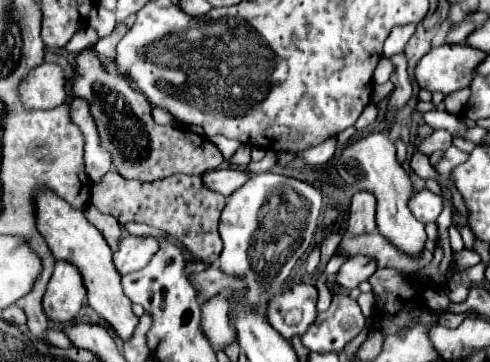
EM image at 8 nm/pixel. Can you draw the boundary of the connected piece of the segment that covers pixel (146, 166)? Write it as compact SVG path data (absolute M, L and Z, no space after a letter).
M93 47L83 49L75 61L77 67L71 93L89 103L89 111L97 123L101 147L111 153L113 165L121 177L157 181L175 173L205 175L225 161L221 151L207 137L175 129L171 125L157 125L151 119L151 103L145 95L135 91L127 77L113 77L107 73Z

